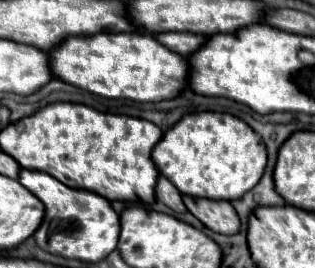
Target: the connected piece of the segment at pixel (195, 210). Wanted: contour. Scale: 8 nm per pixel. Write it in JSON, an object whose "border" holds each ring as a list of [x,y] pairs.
{"border":[[[183,195],[183,203],[205,227],[209,227],[215,233],[235,235],[241,227],[239,215],[229,201],[213,201],[213,199]]]}

